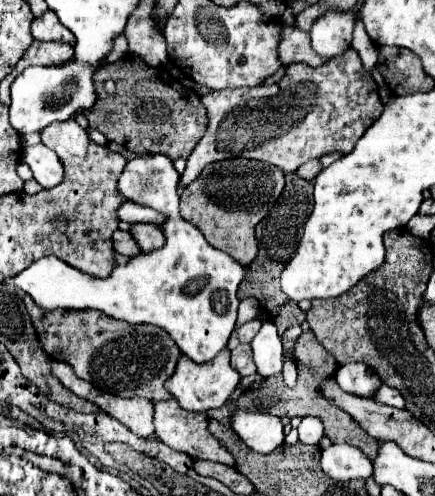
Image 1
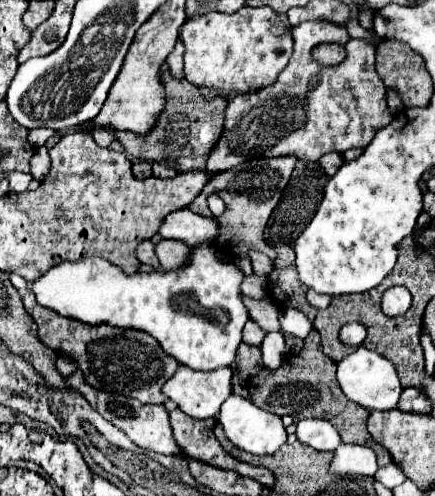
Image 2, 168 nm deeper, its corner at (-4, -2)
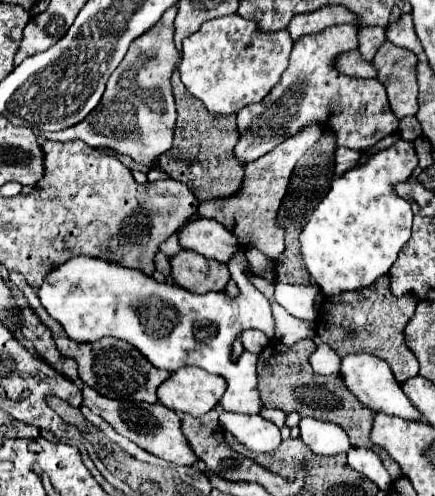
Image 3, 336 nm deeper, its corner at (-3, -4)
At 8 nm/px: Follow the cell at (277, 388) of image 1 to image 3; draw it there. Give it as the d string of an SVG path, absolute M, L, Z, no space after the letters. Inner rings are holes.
M305 338L295 342L293 346L285 346L281 340L271 340L267 344L267 348L263 350L263 354L259 354L257 360L257 374L259 374L259 392L261 392L261 400L265 408L279 408L285 414L289 412L297 412L299 416L313 416L319 420L329 420L339 424L349 440L351 446L359 446L359 448L369 448L373 450L383 466L387 468L387 472L391 474L393 480L401 478L401 468L397 466L397 462L379 446L371 444L369 432L373 426L373 418L375 418L375 410L363 406L349 390L347 386L343 386L343 380L339 378L339 374L331 374L331 376L319 376L313 372L311 364L309 364L309 356L315 352L315 342Z

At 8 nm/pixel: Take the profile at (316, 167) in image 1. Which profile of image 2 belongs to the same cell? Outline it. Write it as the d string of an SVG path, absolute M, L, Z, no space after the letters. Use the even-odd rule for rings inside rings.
M330 152L330 154L326 154L324 158L318 160L318 164L320 164L320 168L324 170L326 176L334 176L334 172L342 166L342 162L344 162L342 156L336 154L336 152Z

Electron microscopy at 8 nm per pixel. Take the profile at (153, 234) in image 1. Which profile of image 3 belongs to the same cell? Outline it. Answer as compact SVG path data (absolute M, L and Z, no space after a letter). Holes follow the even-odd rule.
M183 250L173 256L171 268L171 280L193 294L207 294L211 290L223 292L231 278L225 264L207 260L201 254L193 254L191 250Z

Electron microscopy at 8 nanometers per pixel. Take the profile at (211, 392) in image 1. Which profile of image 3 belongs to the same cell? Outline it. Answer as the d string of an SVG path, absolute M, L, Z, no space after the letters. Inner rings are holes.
M179 368L159 386L157 398L175 412L203 416L219 404L225 386L221 376L213 376L201 368Z

